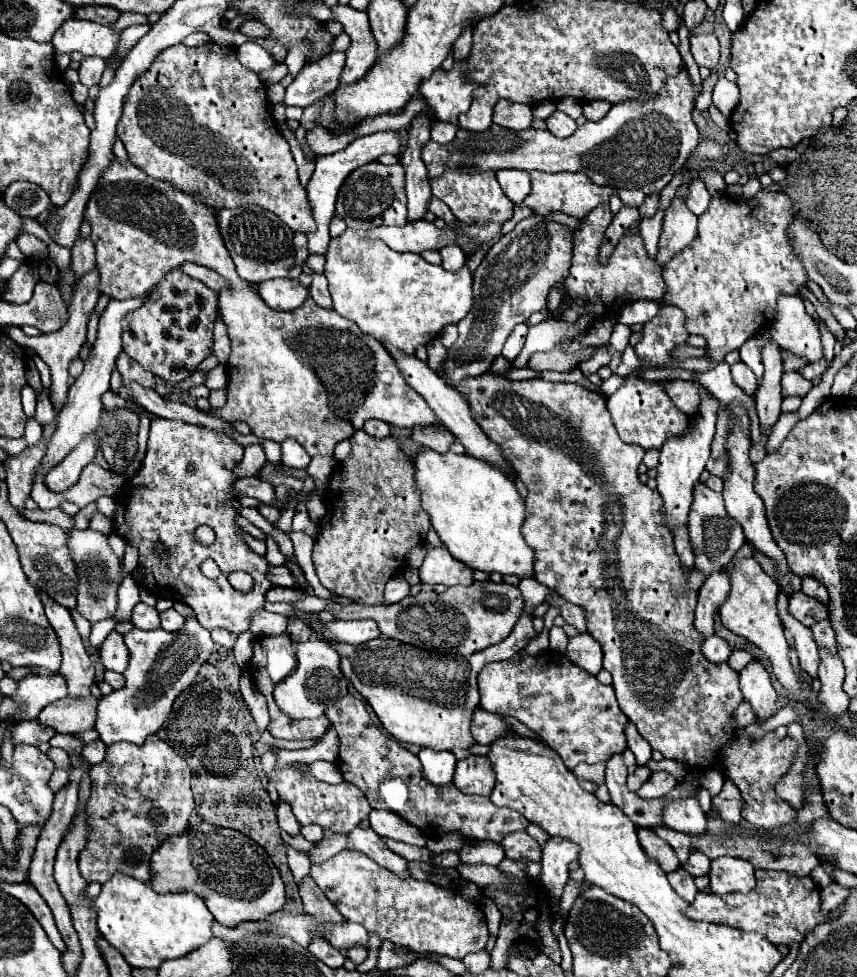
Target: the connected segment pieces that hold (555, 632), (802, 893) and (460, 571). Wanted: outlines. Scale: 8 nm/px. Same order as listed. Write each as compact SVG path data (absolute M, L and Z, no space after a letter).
M553 626L550 629L549 642L551 649L558 650L561 652L565 651L568 640L569 638L562 627Z
M757 870L757 886L749 894L705 894L699 892L685 910L685 915L695 921L724 924L739 930L759 930L775 946L803 942L805 934L829 916L821 914L819 888L809 876L789 876L777 870Z
M431 548L419 568L423 584L443 584L443 586L469 586L473 584L473 568L461 564L449 556L445 548Z

